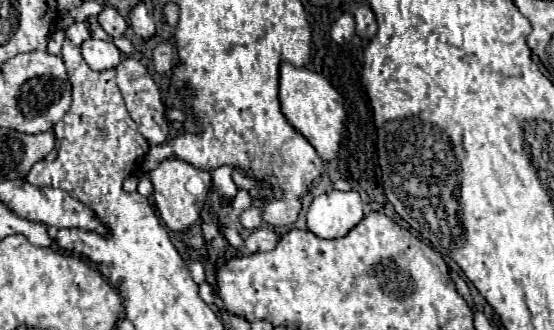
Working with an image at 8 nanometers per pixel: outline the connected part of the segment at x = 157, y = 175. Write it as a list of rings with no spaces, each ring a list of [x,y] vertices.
[[[164,160],[156,170],[150,172],[150,182],[154,186],[154,204],[172,232],[184,232],[188,230],[202,214],[204,206],[208,204],[208,194],[212,188],[212,176],[210,172],[204,172],[200,168],[194,168],[192,164],[184,160]]]

